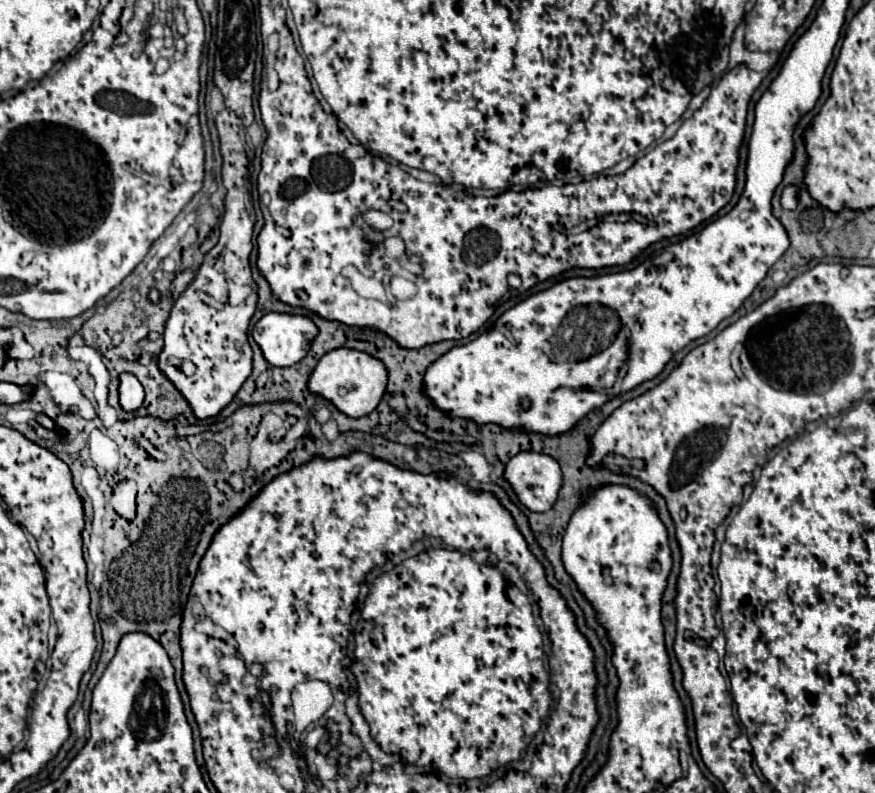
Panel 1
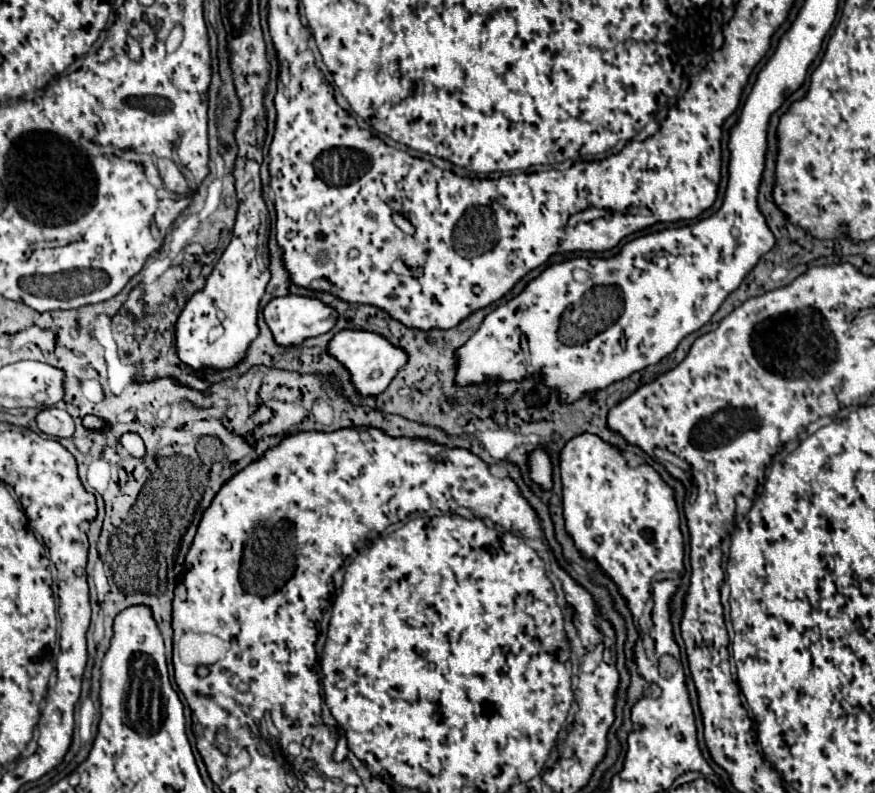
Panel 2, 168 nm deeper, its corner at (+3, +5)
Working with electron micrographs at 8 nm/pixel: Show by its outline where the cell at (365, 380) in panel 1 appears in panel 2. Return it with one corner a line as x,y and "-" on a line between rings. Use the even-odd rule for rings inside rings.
341,330
335,334
335,338
329,344
331,356
335,356
339,362
347,366
347,370
353,374
353,384
359,394
363,396
377,396
381,394
389,382
395,378
395,374
407,364
409,356
403,348
395,346
389,338
367,332
367,330

